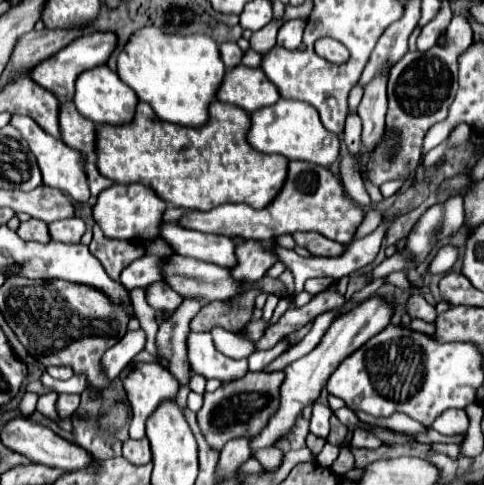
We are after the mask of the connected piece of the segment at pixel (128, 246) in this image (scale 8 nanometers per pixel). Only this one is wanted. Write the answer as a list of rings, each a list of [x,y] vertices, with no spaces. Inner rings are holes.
[[[93,226],[93,242],[89,244],[91,254],[101,262],[107,276],[111,280],[119,280],[119,274],[123,268],[127,268],[133,260],[145,256],[143,242],[131,242],[131,240],[111,240],[107,238],[101,228]]]

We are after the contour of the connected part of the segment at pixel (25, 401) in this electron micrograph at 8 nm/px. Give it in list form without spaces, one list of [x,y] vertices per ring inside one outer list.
[[[26,392],[19,405],[19,410],[23,416],[27,417],[36,410],[36,404],[39,396],[33,392]]]

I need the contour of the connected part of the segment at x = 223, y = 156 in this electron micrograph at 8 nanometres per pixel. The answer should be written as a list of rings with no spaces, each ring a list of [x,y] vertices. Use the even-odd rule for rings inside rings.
[[[139,102],[135,108],[135,116],[125,126],[99,126],[95,132],[95,152],[97,152],[97,170],[105,178],[111,178],[119,184],[145,184],[157,192],[167,204],[171,202],[177,208],[189,210],[211,210],[225,202],[243,202],[251,208],[263,208],[279,186],[283,186],[283,178],[287,172],[287,158],[279,154],[259,154],[249,146],[247,138],[249,114],[239,110],[237,106],[225,102],[211,102],[209,118],[203,126],[187,128],[171,122],[159,122],[155,112],[145,102]]]

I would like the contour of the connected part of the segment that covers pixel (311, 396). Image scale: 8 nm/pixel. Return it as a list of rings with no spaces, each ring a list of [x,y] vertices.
[[[369,298],[367,302],[363,302],[361,306],[351,310],[349,314],[339,316],[331,324],[331,328],[325,332],[321,344],[313,352],[309,352],[307,356],[303,356],[297,362],[289,364],[285,368],[285,382],[281,386],[281,406],[279,406],[277,414],[271,416],[269,424],[265,426],[265,430],[251,438],[251,450],[273,446],[279,438],[283,438],[291,430],[295,418],[303,412],[303,408],[309,402],[315,402],[319,398],[321,386],[329,380],[329,376],[335,372],[339,362],[343,362],[359,346],[363,346],[363,342],[367,342],[371,336],[379,334],[389,324],[391,312],[393,312],[393,300],[389,300],[389,298]]]

